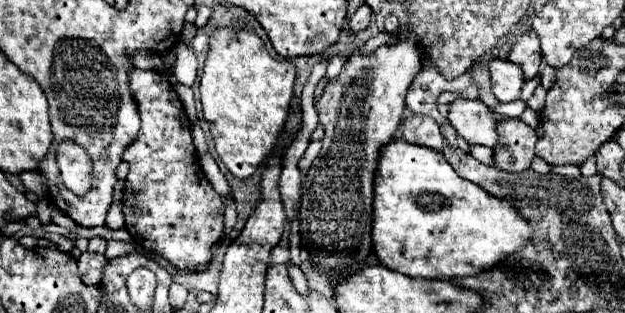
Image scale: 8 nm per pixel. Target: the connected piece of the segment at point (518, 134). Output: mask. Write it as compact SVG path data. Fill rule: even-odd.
M521 117L499 121L497 149L493 149L493 167L509 173L527 171L535 157L535 143L535 129L523 123Z

